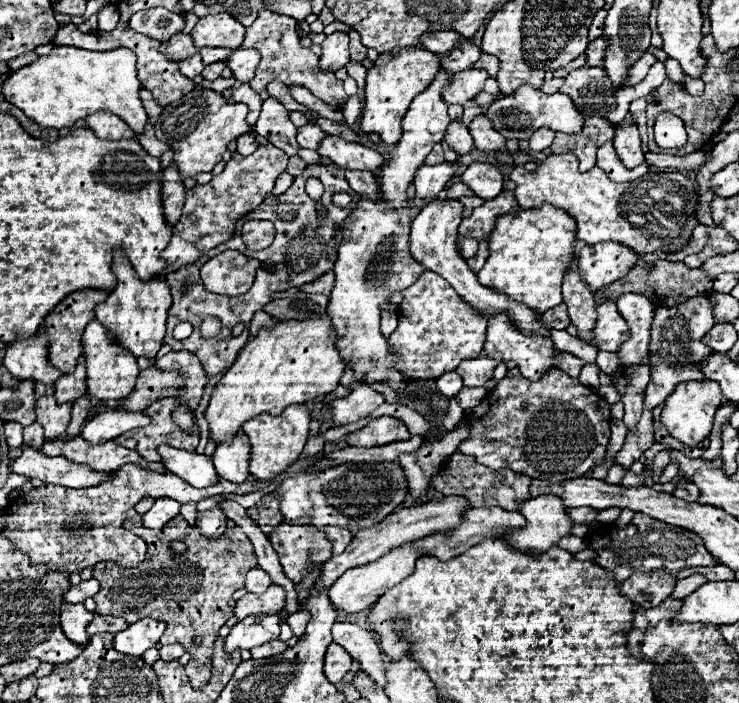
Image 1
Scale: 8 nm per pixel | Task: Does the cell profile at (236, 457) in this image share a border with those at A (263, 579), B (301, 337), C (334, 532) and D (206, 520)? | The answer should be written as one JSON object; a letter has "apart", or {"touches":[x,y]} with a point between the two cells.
{"A":"apart","B":{"touches":[231,438]},"C":"apart","D":"apart"}

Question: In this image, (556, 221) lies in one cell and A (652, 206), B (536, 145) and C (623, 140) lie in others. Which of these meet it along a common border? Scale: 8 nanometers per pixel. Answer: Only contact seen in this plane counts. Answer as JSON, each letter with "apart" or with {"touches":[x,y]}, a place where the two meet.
{"A":{"touches":[560,210]},"B":"apart","C":"apart"}

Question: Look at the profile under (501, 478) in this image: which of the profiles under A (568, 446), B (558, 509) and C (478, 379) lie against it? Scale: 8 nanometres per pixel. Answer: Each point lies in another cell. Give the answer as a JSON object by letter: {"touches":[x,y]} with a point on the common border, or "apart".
{"A":{"touches":[491,467]},"B":{"touches":[523,503]},"C":"apart"}

